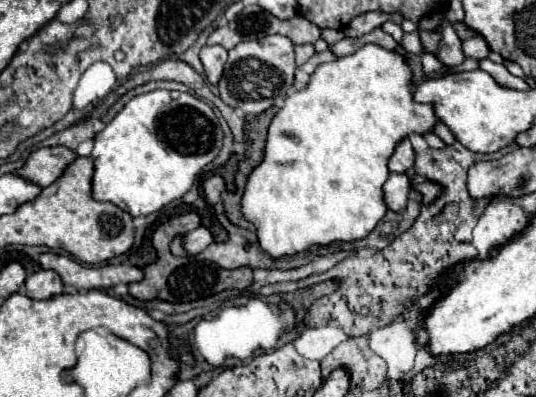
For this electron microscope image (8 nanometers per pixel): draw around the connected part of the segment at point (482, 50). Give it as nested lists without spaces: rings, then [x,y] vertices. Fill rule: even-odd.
[[[476,35],[476,37],[472,37],[472,39],[466,39],[466,41],[462,43],[462,49],[464,49],[464,55],[466,55],[466,57],[472,57],[472,59],[476,59],[476,61],[488,57],[488,53],[490,53],[490,49],[488,49],[486,41],[482,39],[482,35]]]

